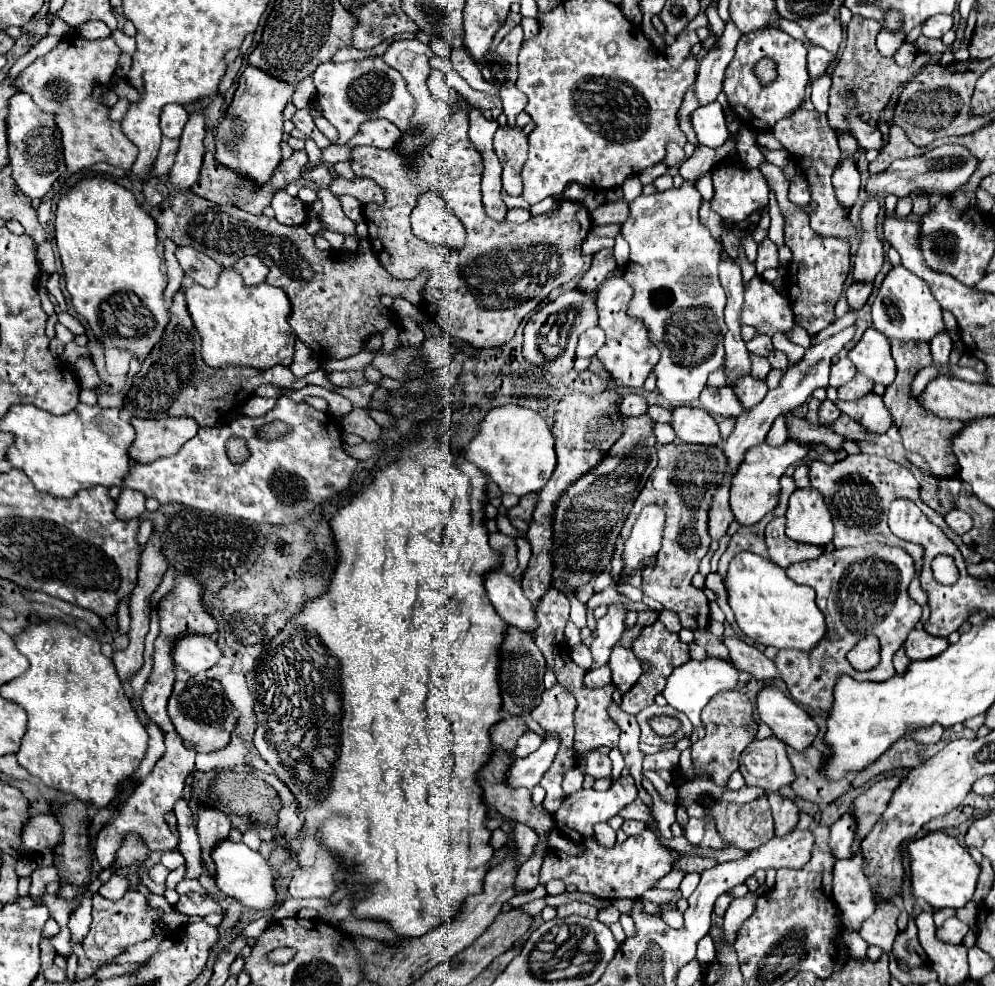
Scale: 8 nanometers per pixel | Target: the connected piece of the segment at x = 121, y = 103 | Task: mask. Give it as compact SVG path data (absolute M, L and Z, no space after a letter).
M119 99L119 101L110 109L109 118L114 122L121 122L128 110L130 102L127 99Z

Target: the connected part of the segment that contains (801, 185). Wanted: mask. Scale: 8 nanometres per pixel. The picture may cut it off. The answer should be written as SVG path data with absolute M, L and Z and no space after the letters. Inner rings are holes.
M797 174L795 180L789 184L789 200L797 206L807 206L809 204L809 190L807 190L807 180L803 174Z

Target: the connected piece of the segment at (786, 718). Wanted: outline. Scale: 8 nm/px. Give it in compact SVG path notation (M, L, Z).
M763 686L757 694L759 718L773 730L773 736L795 750L805 750L817 736L811 716L777 686Z

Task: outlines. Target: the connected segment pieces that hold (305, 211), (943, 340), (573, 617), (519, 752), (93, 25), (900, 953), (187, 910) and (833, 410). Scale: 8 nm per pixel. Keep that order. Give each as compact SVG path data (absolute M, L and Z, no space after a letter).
M285 190L275 192L271 206L275 210L275 218L281 224L303 226L309 220L309 208L307 208L307 204L301 202L299 196L289 196Z
M939 332L935 334L935 338L931 340L931 352L933 352L933 362L939 366L939 374L947 374L951 376L947 364L949 364L949 352L953 348L953 342L949 338L947 332Z
M565 586L565 588L567 588L567 597L570 601L571 606L570 621L573 622L575 626L579 626L579 628L587 626L586 607L583 606L583 604L576 598L571 586Z
M527 730L521 738L519 738L519 742L517 742L517 748L513 750L513 754L515 756L519 756L519 758L523 758L523 756L527 756L527 754L531 754L531 752L535 752L539 746L541 746L541 736L539 734L535 734L533 730Z
M85 22L83 26L79 26L79 34L81 34L83 38L97 40L97 38L111 36L111 30L107 28L107 24L105 24L105 22Z
M911 916L907 928L897 934L895 944L893 944L893 956L895 956L897 964L905 964L907 968L921 968L929 962L923 946L919 944L919 938L917 938L915 916Z
M189 892L181 896L173 908L179 914L187 914L187 916L207 916L211 912L221 910L221 906L213 898L209 898L207 894L199 894L199 892Z
M825 400L819 408L819 424L829 424L833 422L837 416L841 414L841 410L831 402L831 400Z

